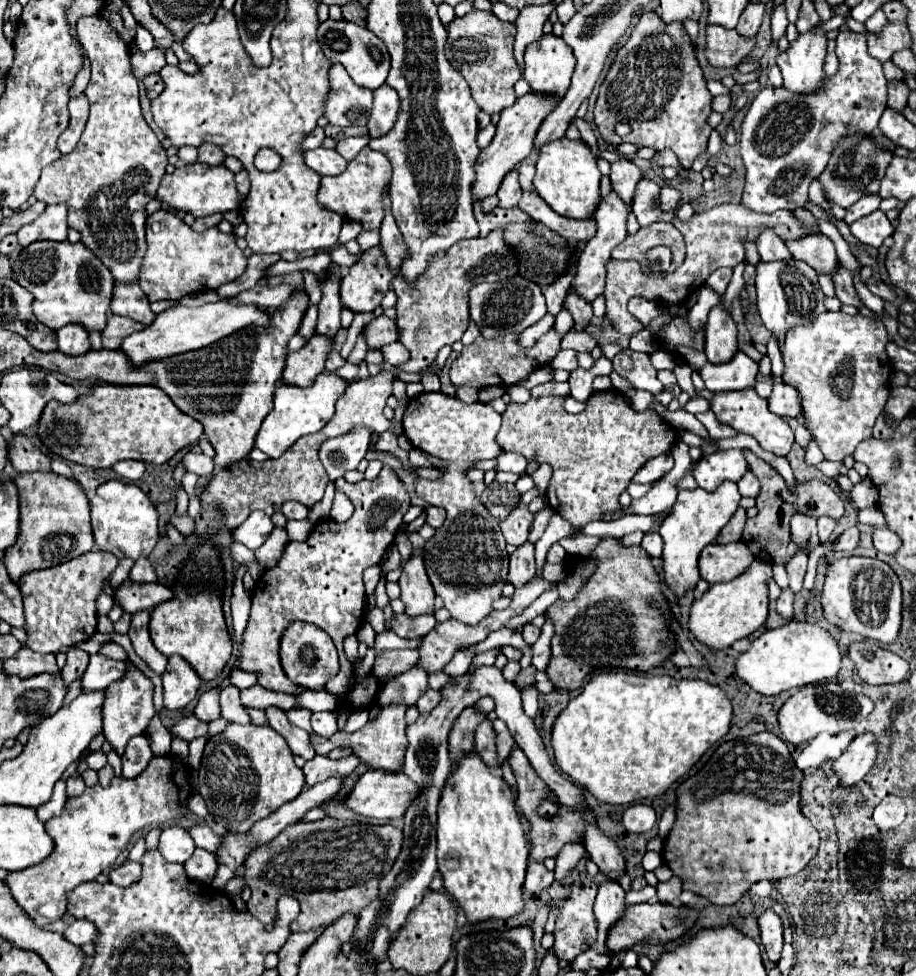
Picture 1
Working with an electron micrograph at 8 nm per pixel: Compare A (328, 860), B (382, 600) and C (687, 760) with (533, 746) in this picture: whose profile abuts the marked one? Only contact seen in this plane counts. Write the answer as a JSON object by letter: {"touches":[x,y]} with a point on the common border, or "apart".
{"A":{"touches":[378,888]},"B":"apart","C":{"touches":[565,774]}}

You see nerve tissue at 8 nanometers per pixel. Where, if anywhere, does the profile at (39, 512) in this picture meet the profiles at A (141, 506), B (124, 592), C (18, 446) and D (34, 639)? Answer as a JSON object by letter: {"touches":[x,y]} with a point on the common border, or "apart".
{"A":{"touches":[90,524]},"B":"apart","C":{"touches":[35,472]},"D":{"touches":[54,565]}}

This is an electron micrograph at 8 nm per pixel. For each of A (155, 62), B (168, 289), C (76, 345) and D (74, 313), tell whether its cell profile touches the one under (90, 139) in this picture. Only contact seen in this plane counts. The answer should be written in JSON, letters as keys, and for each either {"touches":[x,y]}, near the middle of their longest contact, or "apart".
{"A":{"touches":[131,68]},"B":{"touches":[146,248]},"C":"apart","D":{"touches":[99,259]}}

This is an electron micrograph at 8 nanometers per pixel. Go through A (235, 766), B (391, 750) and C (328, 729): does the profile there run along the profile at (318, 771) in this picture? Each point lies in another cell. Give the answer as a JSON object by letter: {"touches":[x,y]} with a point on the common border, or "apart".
{"A":{"touches":[304,777]},"B":{"touches":[356,757]},"C":"apart"}

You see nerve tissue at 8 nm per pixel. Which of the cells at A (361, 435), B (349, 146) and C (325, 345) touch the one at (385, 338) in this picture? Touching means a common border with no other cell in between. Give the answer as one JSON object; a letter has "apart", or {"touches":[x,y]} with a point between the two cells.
{"A":"apart","B":"apart","C":"apart"}

